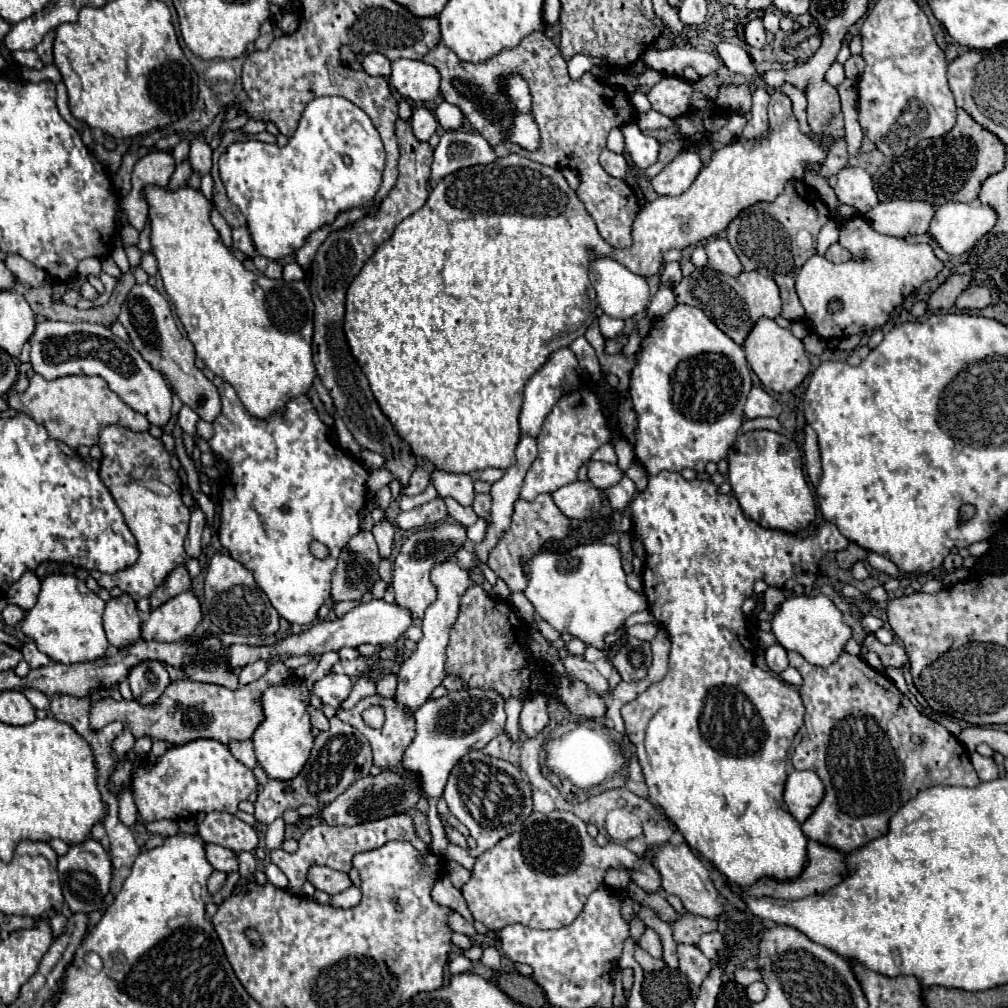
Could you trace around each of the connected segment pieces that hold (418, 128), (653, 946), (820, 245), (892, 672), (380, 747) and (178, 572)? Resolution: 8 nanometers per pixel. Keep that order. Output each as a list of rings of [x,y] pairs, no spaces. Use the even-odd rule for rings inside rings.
[[[417,108],[417,110],[413,110],[413,116],[411,116],[411,128],[413,128],[413,134],[417,136],[417,140],[427,142],[437,130],[437,120],[435,120],[433,112],[429,112],[427,108]]]
[[[647,928],[645,932],[643,932],[643,936],[639,938],[639,942],[637,942],[645,952],[649,952],[653,958],[657,958],[657,960],[661,960],[663,958],[663,946],[661,946],[661,940],[659,940],[659,934],[655,932],[655,930],[651,930],[651,928]]]
[[[829,220],[829,222],[821,228],[821,232],[819,232],[819,236],[817,236],[817,252],[823,256],[825,250],[827,250],[831,244],[837,242],[837,238],[839,238],[839,226],[837,226],[837,222]]]
[[[885,667],[884,674],[886,674],[897,686],[897,688],[905,695],[907,695],[910,700],[914,701],[914,697],[908,692],[907,683],[905,682],[903,672],[896,668]]]
[[[373,694],[373,696],[367,696],[363,700],[359,700],[351,710],[337,710],[337,718],[341,722],[347,722],[353,728],[357,728],[369,740],[369,744],[373,748],[373,764],[379,766],[381,770],[391,770],[391,768],[395,768],[401,762],[403,750],[411,744],[413,734],[415,734],[415,720],[413,720],[413,716],[409,716],[409,712],[405,712],[405,708],[401,708],[401,704],[397,704],[395,698],[383,698],[379,694]],[[367,706],[381,706],[383,708],[383,712],[385,712],[385,724],[383,724],[381,730],[373,730],[373,728],[369,728],[369,726],[363,724],[361,712]]]
[[[177,566],[173,572],[169,572],[169,576],[165,578],[165,584],[161,584],[151,596],[149,596],[149,604],[151,608],[159,608],[163,602],[171,600],[173,596],[187,592],[191,586],[191,578],[185,566]]]

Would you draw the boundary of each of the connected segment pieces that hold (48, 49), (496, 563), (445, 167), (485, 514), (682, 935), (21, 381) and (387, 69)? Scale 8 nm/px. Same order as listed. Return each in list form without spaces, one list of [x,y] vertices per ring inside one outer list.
[[[51,30],[43,40],[41,44],[35,48],[35,52],[39,54],[41,62],[47,66],[47,64],[53,64],[53,38],[55,38],[55,30]]]
[[[539,494],[533,502],[517,500],[511,516],[511,526],[505,530],[493,552],[489,552],[489,568],[507,582],[511,592],[523,592],[527,586],[527,578],[523,574],[523,568],[519,566],[521,560],[531,558],[547,540],[561,540],[569,532],[569,520],[559,512],[559,508],[553,504],[549,494]]]
[[[463,130],[445,132],[433,154],[429,182],[439,182],[451,172],[457,172],[467,166],[491,164],[493,160],[497,160],[497,154],[481,134]]]
[[[477,494],[473,502],[473,510],[477,512],[479,518],[483,518],[489,526],[489,512],[491,512],[491,496],[489,494]]]
[[[681,914],[677,920],[669,922],[673,928],[673,938],[675,942],[683,944],[697,944],[699,936],[705,932],[713,932],[719,926],[717,918],[705,918],[705,916],[695,916],[695,914]]]
[[[23,363],[19,366],[19,376],[15,383],[15,386],[13,386],[13,390],[17,390],[19,394],[23,392],[23,390],[26,390],[29,386],[29,378],[27,377],[27,370],[31,368],[30,363]]]
[[[367,54],[363,58],[363,70],[369,76],[383,76],[383,78],[387,78],[391,74],[391,62],[385,56],[381,56],[381,54]]]

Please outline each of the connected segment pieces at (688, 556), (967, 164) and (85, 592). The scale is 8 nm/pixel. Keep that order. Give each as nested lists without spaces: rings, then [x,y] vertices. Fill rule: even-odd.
[[[659,472],[657,476],[651,476],[647,490],[633,498],[631,510],[633,510],[635,532],[639,534],[639,538],[645,546],[645,552],[647,552],[645,572],[643,572],[643,592],[645,592],[647,598],[655,598],[655,600],[649,602],[649,610],[655,616],[657,624],[661,624],[671,638],[669,670],[667,670],[665,678],[661,682],[649,686],[643,694],[639,694],[635,700],[627,702],[621,708],[621,716],[625,720],[625,730],[629,734],[629,740],[637,748],[637,758],[639,758],[639,764],[643,768],[645,784],[649,788],[649,800],[653,804],[657,804],[665,812],[665,816],[677,826],[677,830],[687,840],[689,848],[695,850],[703,860],[711,862],[729,882],[743,888],[743,886],[751,886],[759,878],[767,878],[767,876],[773,876],[773,878],[779,878],[779,880],[797,878],[801,874],[805,862],[807,862],[807,838],[801,832],[801,824],[785,808],[783,786],[785,786],[785,780],[787,780],[787,772],[785,772],[787,752],[791,748],[795,734],[803,726],[805,706],[803,706],[801,696],[795,690],[795,686],[783,682],[781,678],[773,676],[771,672],[763,672],[755,664],[753,642],[747,636],[745,614],[741,612],[741,604],[743,604],[745,598],[749,598],[753,594],[753,584],[757,580],[765,580],[769,586],[778,587],[781,590],[785,586],[787,586],[787,590],[793,590],[797,584],[813,586],[817,582],[817,578],[821,576],[821,570],[819,570],[821,558],[827,552],[837,552],[841,548],[847,548],[849,540],[845,536],[841,536],[839,530],[829,522],[819,524],[811,536],[799,536],[799,534],[793,534],[793,532],[763,528],[761,524],[749,520],[741,512],[741,506],[739,506],[737,498],[733,494],[719,494],[717,486],[711,484],[709,480],[685,480],[679,472]]]
[[[957,110],[955,126],[941,138],[935,140],[921,140],[915,148],[903,152],[901,156],[893,158],[891,162],[879,166],[873,176],[873,184],[877,188],[877,196],[881,202],[885,200],[929,200],[935,208],[947,202],[973,202],[981,190],[981,184],[991,174],[997,174],[1005,166],[1005,146],[997,136],[983,130],[967,112]]]
[[[51,574],[43,580],[37,604],[27,610],[21,630],[27,638],[35,640],[37,648],[43,654],[61,664],[91,662],[105,656],[105,650],[109,646],[101,624],[103,608],[105,602],[93,590],[89,590],[85,582],[77,576]]]

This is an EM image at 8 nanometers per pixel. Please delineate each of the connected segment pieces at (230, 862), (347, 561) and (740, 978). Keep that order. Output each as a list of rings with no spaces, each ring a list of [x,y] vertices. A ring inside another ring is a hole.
[[[205,844],[205,856],[209,860],[209,864],[215,868],[215,870],[221,870],[221,872],[231,872],[231,870],[237,870],[237,860],[235,860],[235,854],[223,846],[217,846],[217,844]]]
[[[361,530],[349,540],[339,556],[337,570],[331,582],[331,596],[335,602],[341,600],[361,600],[365,592],[371,590],[377,576],[379,552],[373,534]]]
[[[737,968],[737,970],[733,972],[733,978],[735,978],[735,982],[737,982],[737,984],[741,984],[741,986],[749,986],[751,982],[757,982],[757,980],[761,980],[761,974],[759,974],[757,970]]]

